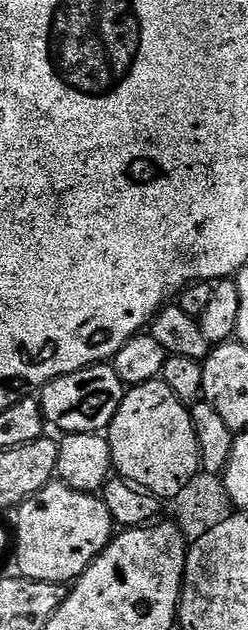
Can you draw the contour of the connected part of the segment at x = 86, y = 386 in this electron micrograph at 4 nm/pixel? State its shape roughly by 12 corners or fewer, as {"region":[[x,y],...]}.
{"region":[[114,365],[54,378],[38,395],[63,434],[106,431],[125,387]]}

